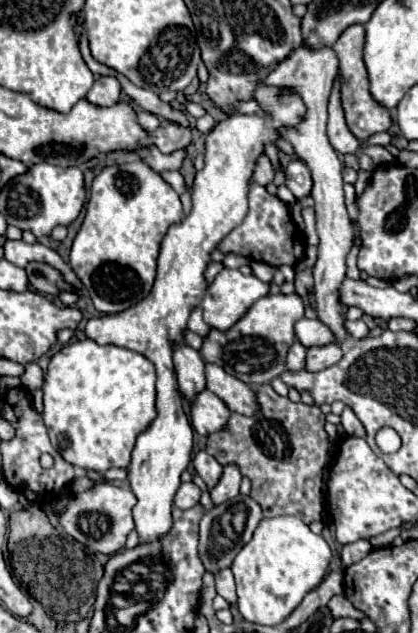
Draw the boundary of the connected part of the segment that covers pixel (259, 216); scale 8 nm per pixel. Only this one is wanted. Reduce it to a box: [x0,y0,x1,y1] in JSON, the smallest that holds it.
[217,181,305,265]

